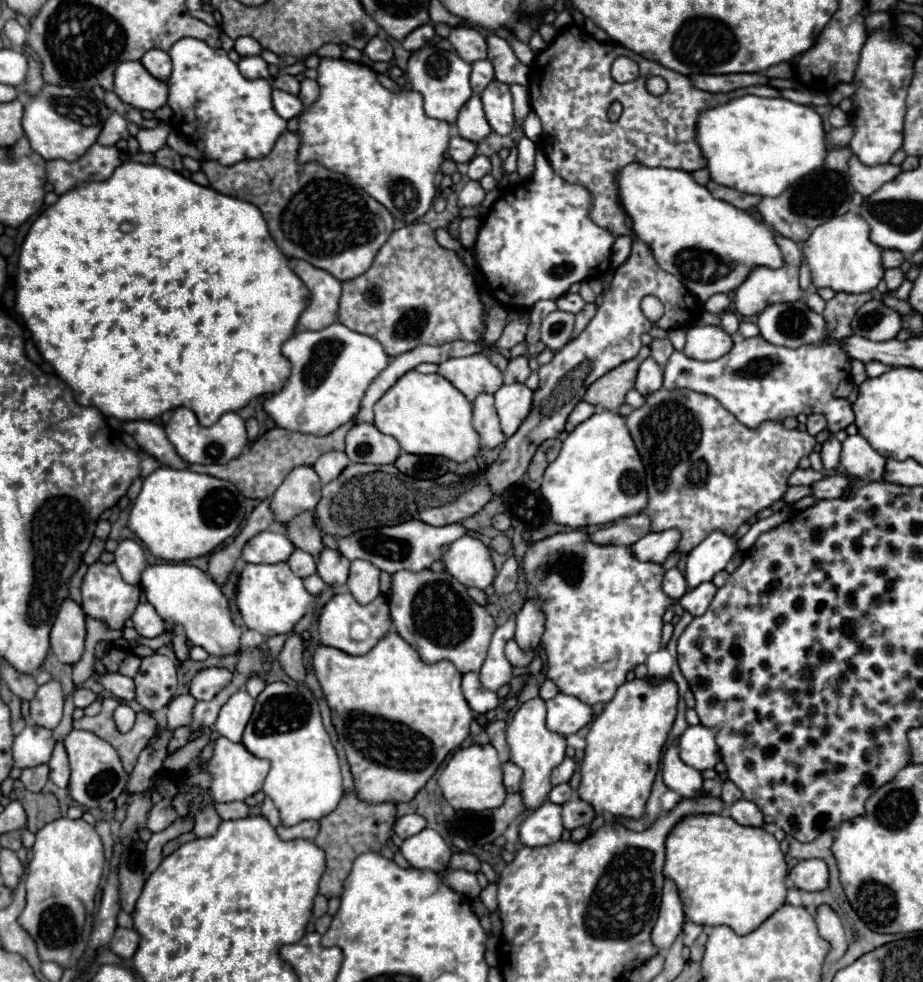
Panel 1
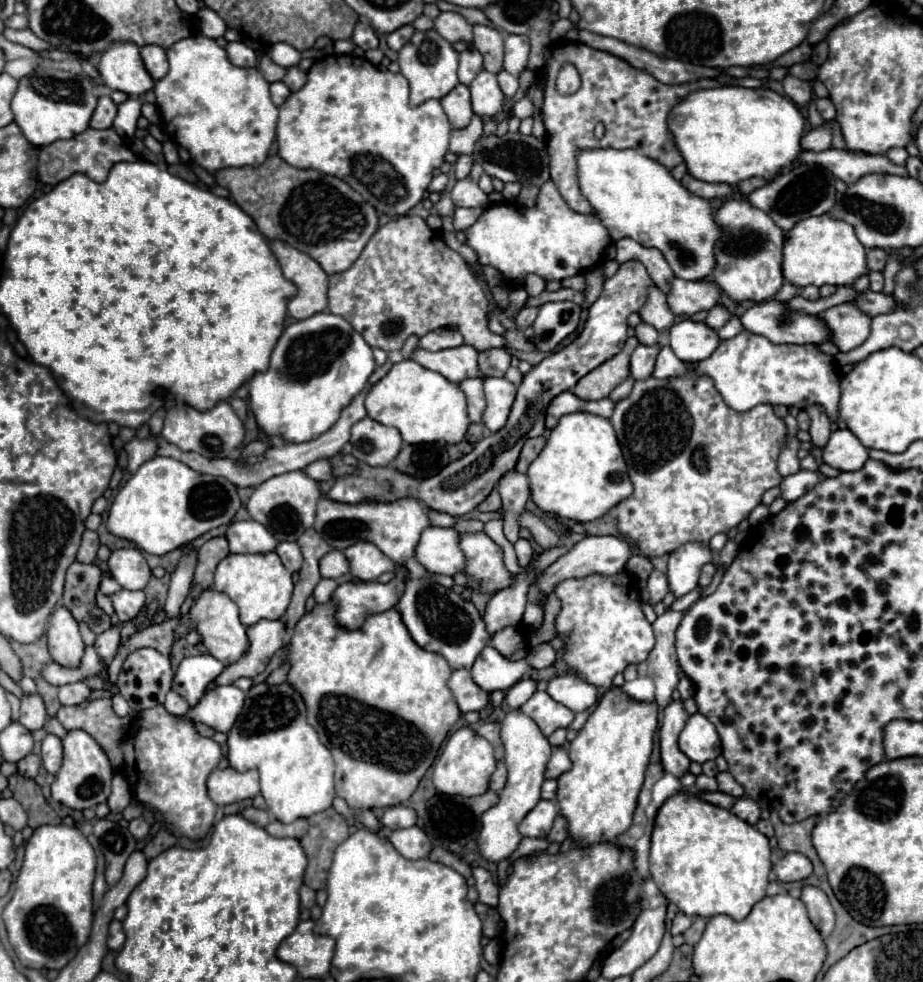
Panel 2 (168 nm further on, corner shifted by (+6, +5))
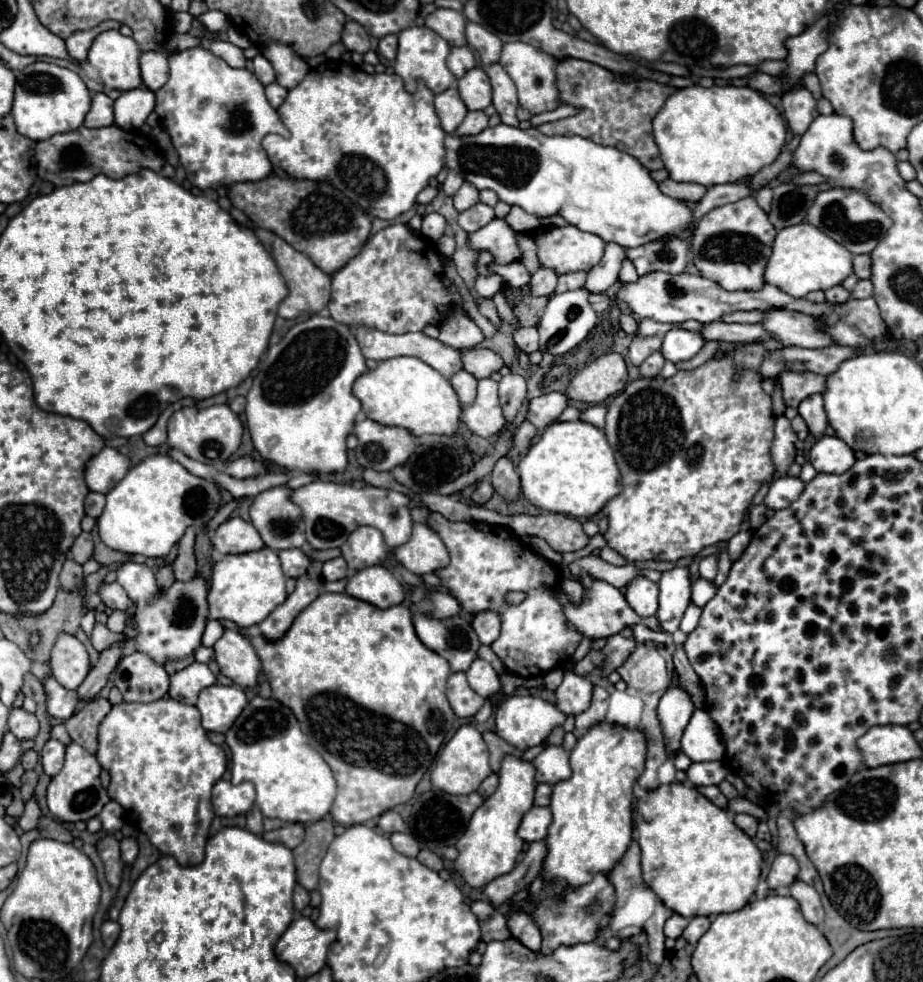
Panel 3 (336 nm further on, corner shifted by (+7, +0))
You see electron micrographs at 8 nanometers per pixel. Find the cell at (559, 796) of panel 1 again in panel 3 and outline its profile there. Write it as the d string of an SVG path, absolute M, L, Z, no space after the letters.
M539 783L537 789L535 789L535 805L547 807L549 801L551 801L551 785L547 785L547 783Z

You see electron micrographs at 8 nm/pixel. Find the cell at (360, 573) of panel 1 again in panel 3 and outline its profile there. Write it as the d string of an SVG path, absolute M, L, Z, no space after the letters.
M361 525L361 529L355 529L347 537L341 551L351 569L379 565L379 563L383 563L383 559L387 555L381 531L373 529L371 525Z

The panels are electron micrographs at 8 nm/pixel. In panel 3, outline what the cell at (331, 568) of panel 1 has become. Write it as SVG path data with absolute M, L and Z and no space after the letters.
M337 557L337 559L323 563L323 579L325 581L337 581L337 579L343 579L347 575L349 575L349 567L347 567L347 561L343 557Z

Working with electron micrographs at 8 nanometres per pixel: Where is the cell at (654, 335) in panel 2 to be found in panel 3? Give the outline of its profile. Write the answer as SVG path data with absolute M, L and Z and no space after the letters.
M621 313L621 315L619 315L619 325L621 325L621 329L623 329L625 333L629 333L629 335L633 335L633 333L637 331L637 321L635 321L635 317L633 317L631 313Z

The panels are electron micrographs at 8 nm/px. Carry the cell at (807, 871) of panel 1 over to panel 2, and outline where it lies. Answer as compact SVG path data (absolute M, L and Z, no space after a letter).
M790 852L790 854L784 854L784 858L774 866L774 870L778 880L798 882L812 874L812 862L798 852Z

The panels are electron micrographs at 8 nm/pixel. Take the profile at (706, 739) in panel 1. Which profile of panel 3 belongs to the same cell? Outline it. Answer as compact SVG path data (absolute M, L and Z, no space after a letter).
M697 709L681 737L681 751L695 763L725 757L725 743L707 711Z

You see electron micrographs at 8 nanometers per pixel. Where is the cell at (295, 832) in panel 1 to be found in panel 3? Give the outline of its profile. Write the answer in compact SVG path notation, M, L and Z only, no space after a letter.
M293 823L293 825L287 825L283 829L275 829L275 831L269 831L269 833L263 833L263 839L269 841L269 843L281 843L289 849L295 849L305 837L305 829L299 825L299 823Z

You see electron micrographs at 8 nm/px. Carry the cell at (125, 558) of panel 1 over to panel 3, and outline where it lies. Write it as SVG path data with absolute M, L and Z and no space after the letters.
M127 561L117 569L117 583L121 583L131 599L129 613L133 615L133 625L137 629L133 637L137 651L153 657L153 661L159 665L165 665L167 661L181 661L201 647L201 637L209 621L207 579L195 575L189 581L175 581L167 591L161 593L151 567Z

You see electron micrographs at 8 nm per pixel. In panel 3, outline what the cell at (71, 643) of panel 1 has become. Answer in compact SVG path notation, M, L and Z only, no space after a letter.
M61 633L51 651L49 667L53 677L65 689L77 689L87 677L91 663L89 663L87 649L81 645L81 641L73 635Z

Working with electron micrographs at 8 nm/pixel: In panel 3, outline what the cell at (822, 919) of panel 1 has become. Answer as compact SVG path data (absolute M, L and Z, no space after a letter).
M797 879L797 881L793 881L793 885L789 889L791 889L791 895L799 901L801 911L803 911L803 917L809 923L813 923L813 925L821 923L823 917L825 917L825 913L823 913L821 899L819 899L819 893L815 891L815 887Z

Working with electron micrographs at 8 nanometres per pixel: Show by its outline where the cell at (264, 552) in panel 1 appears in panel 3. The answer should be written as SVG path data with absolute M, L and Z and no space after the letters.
M231 517L211 531L211 543L219 553L249 553L263 545L257 529L241 517Z

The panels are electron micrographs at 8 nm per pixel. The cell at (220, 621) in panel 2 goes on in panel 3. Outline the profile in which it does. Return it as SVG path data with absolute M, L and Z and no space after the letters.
M225 629L223 637L213 645L213 649L215 661L225 677L239 687L257 687L261 661L247 637Z

